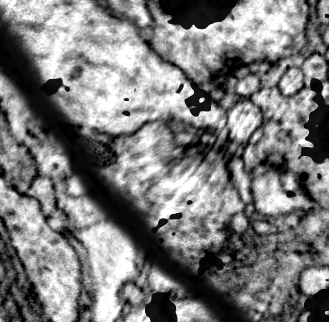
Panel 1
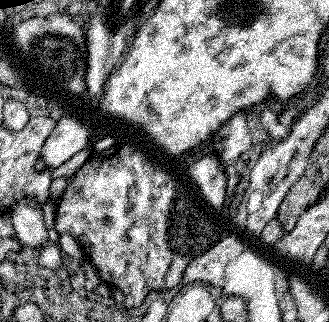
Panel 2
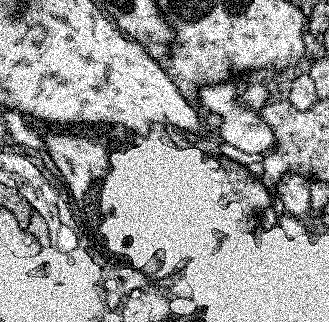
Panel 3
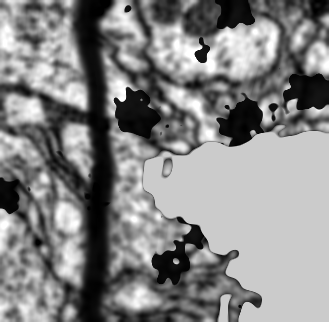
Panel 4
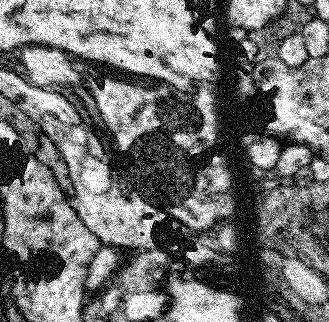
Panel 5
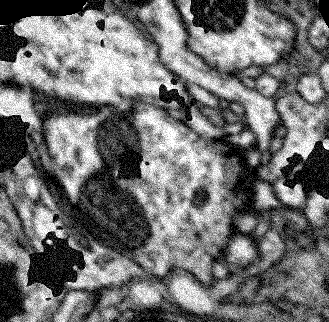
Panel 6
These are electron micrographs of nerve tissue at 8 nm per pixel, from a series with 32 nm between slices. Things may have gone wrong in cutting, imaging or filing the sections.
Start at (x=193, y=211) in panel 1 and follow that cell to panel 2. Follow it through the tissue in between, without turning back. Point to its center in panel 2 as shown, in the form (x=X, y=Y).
(x=171, y=201)

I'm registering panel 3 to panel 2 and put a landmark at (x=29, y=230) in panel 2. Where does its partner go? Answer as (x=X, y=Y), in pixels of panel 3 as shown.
(x=299, y=200)

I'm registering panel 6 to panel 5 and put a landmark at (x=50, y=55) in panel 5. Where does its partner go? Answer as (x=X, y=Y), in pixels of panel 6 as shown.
(x=23, y=97)

